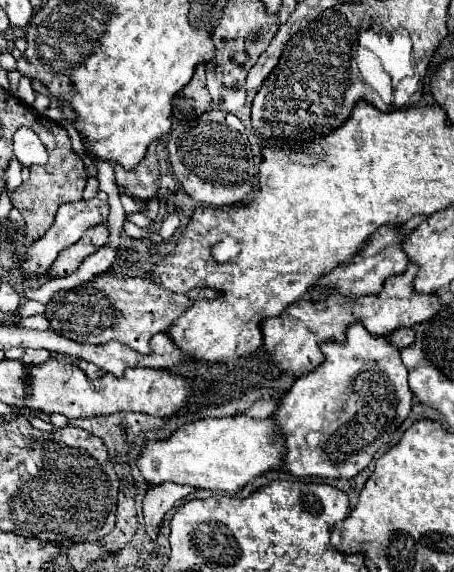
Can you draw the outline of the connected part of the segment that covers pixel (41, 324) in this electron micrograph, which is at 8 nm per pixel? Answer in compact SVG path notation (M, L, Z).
M34 315L34 317L28 317L22 321L22 327L26 329L38 329L38 331L46 331L50 327L46 315Z

